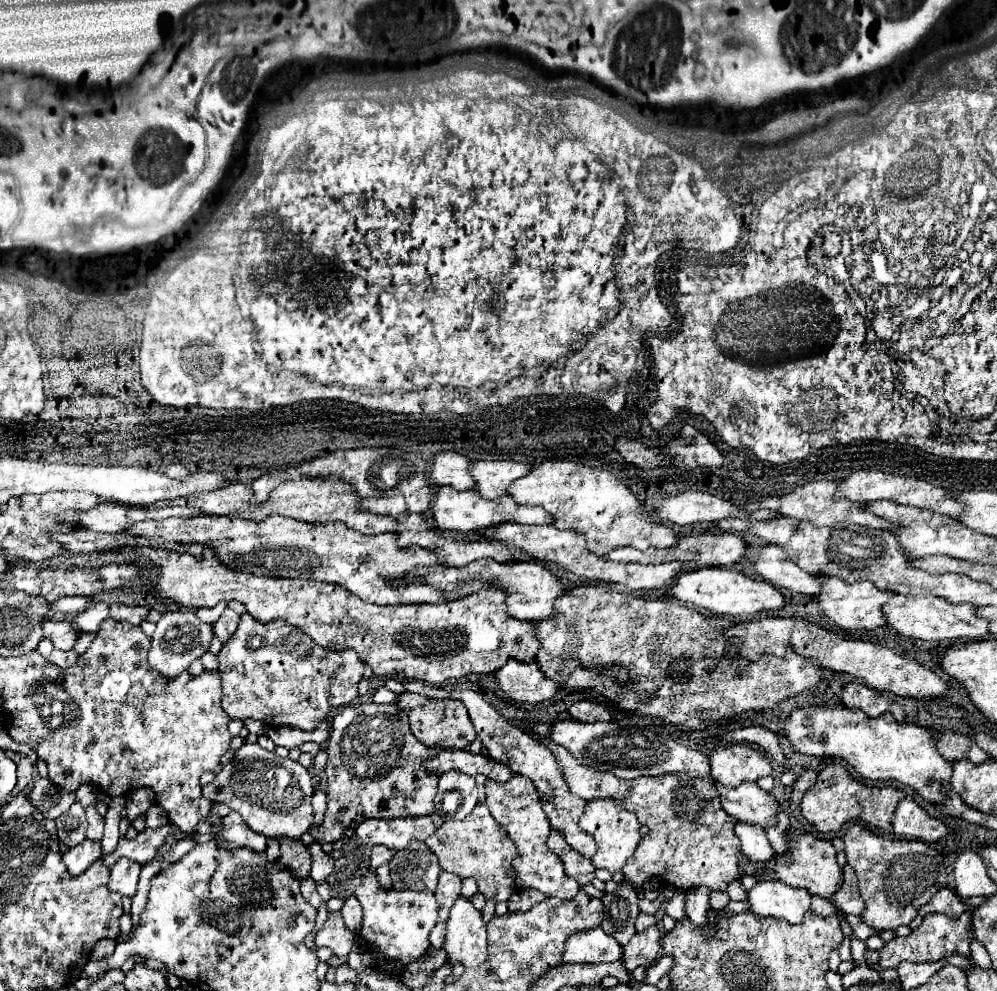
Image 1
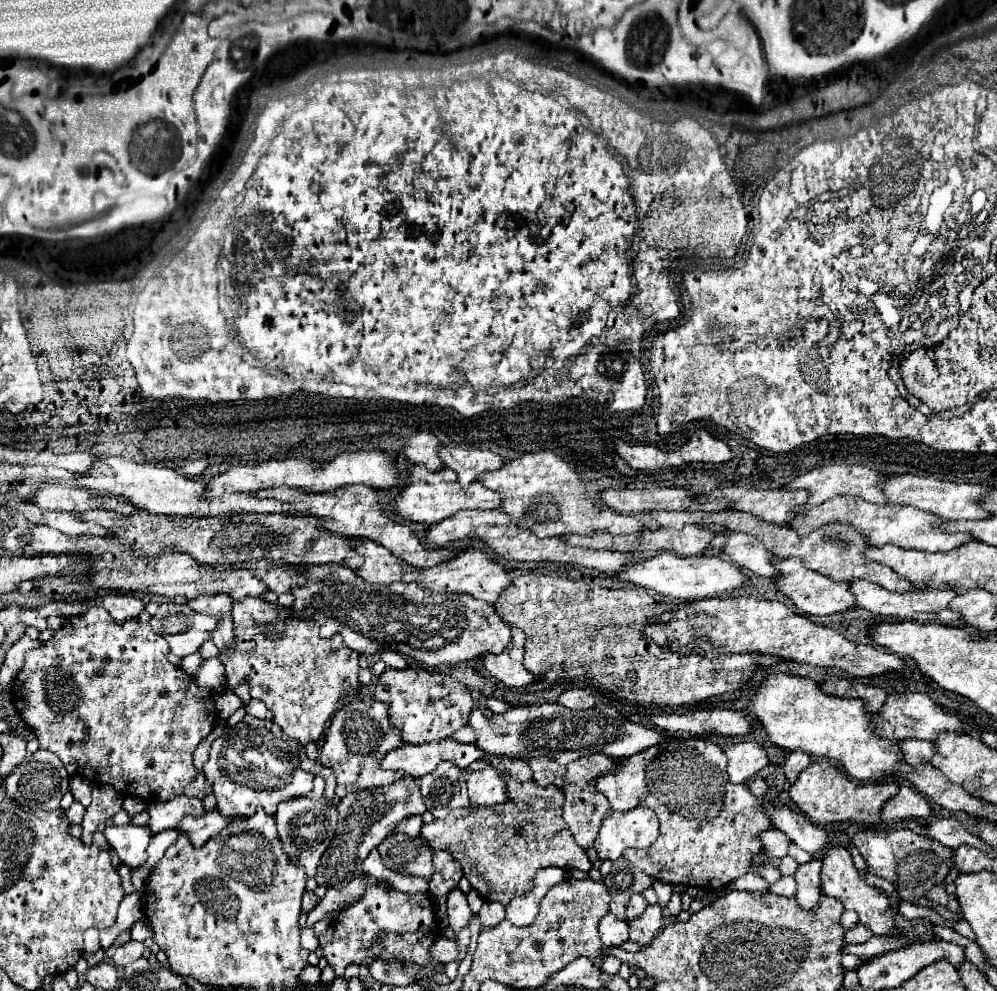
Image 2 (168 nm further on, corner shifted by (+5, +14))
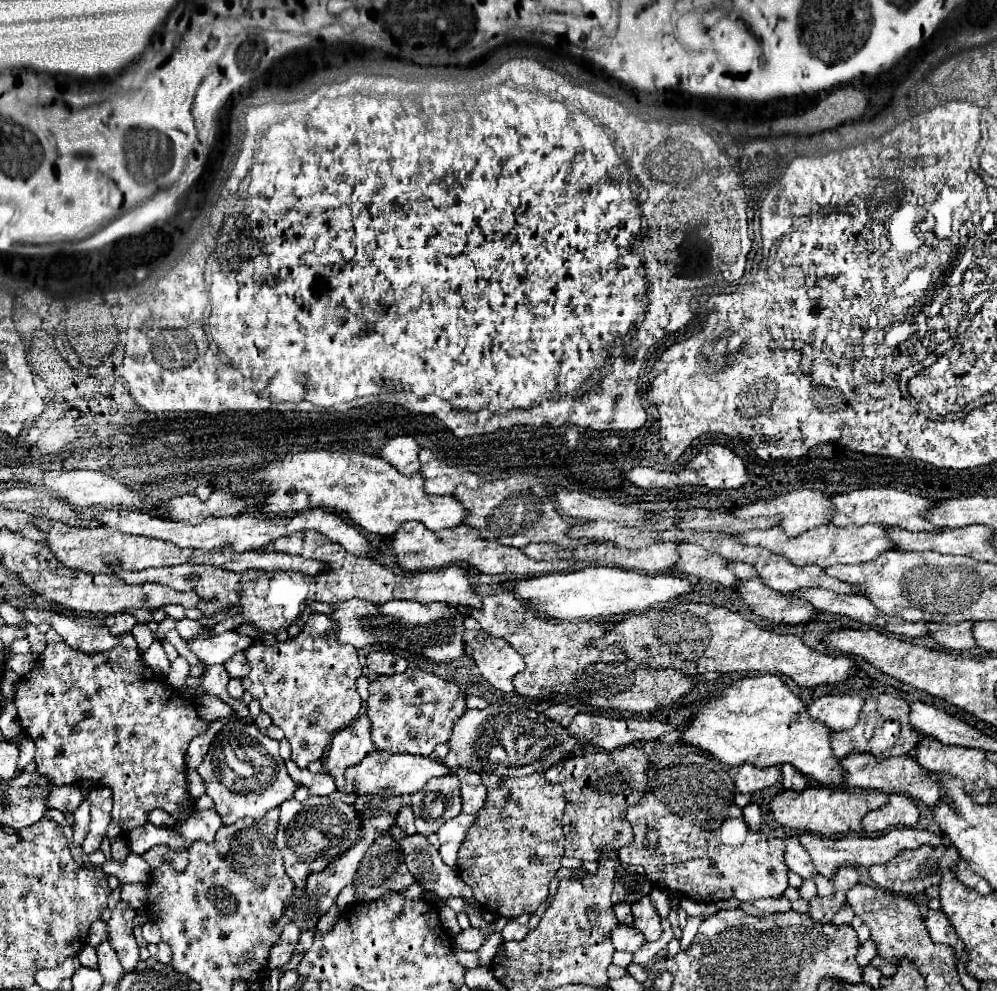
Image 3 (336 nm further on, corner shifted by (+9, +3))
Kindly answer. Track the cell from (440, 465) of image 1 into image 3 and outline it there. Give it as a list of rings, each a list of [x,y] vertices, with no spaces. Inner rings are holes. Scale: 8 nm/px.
[[[392,437],[380,451],[380,457],[396,467],[400,473],[418,473],[420,461],[418,461],[418,449],[420,445],[412,437]]]

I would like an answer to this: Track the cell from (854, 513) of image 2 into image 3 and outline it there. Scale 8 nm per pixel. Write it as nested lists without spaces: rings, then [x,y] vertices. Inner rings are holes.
[[[776,525],[766,531],[744,531],[734,535],[734,539],[742,545],[758,545],[768,549],[774,555],[786,557],[792,565],[804,567],[804,565],[818,565],[818,567],[828,567],[836,563],[862,563],[862,561],[872,561],[880,553],[892,549],[888,537],[884,537],[884,527],[880,525],[848,525],[848,527],[836,527],[836,525],[820,525],[816,529],[810,529],[802,533],[800,537],[788,539],[784,537],[784,531]]]

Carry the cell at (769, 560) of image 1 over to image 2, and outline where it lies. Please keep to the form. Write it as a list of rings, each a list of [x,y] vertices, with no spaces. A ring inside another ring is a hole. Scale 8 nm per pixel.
[[[728,532],[728,540],[722,546],[722,552],[736,562],[736,566],[746,568],[758,576],[778,578],[780,572],[772,564],[772,554],[766,550],[764,542],[752,534]]]

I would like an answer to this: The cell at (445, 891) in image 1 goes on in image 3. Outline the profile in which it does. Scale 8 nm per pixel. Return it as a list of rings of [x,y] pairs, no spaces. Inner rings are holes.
[[[392,825],[390,835],[400,843],[404,857],[406,857],[406,865],[408,865],[410,873],[416,877],[416,881],[420,881],[426,889],[434,891],[442,899],[458,895],[479,908],[473,892],[460,879],[458,871],[448,867],[442,861],[440,853],[428,843],[428,839],[424,835],[420,835],[420,833],[410,835],[410,833],[402,831],[398,825]]]

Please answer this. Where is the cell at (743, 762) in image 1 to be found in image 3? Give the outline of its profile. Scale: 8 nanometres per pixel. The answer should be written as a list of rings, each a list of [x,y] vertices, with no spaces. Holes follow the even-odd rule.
[[[742,765],[736,775],[736,789],[740,793],[754,793],[754,791],[762,791],[766,787],[772,787],[778,781],[782,781],[780,767],[756,769],[754,765]]]

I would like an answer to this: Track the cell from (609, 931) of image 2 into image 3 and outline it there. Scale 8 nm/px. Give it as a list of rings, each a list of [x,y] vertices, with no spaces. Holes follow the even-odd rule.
[[[618,925],[612,931],[612,943],[614,943],[616,951],[634,953],[634,951],[638,951],[644,945],[644,941],[646,941],[644,935],[638,929],[628,927],[628,925]]]

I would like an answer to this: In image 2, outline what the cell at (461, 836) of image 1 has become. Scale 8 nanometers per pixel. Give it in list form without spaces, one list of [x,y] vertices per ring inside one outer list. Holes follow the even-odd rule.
[[[508,780],[508,792],[510,792],[510,802],[500,804],[500,806],[480,806],[480,808],[456,808],[452,810],[444,819],[435,819],[430,824],[422,826],[420,836],[434,846],[434,850],[446,850],[450,852],[464,868],[464,876],[468,878],[470,886],[478,890],[478,894],[486,902],[500,902],[508,904],[512,896],[516,894],[526,894],[532,886],[530,880],[534,878],[534,872],[546,866],[558,866],[564,870],[582,870],[590,872],[592,862],[586,854],[584,848],[580,848],[572,832],[568,830],[566,822],[562,820],[562,804],[564,804],[564,794],[556,786],[546,786],[540,788],[536,782],[512,782]]]

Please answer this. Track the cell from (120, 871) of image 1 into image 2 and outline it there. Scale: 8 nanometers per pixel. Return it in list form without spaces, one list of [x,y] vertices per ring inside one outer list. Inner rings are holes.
[[[108,826],[104,830],[106,840],[110,842],[110,846],[114,848],[116,856],[120,858],[120,862],[124,866],[128,866],[130,870],[142,866],[146,862],[146,846],[152,838],[152,834],[148,834],[148,830],[144,830],[144,826]]]

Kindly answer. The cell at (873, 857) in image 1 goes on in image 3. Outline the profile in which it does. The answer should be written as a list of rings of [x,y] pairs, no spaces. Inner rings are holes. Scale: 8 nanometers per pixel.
[[[922,845],[922,847],[914,849],[914,851],[898,853],[896,859],[892,859],[892,861],[888,861],[884,865],[870,867],[870,877],[882,889],[904,893],[904,895],[920,895],[920,893],[924,893],[924,889],[940,883],[944,869],[950,869],[952,867],[952,871],[956,871],[958,861],[960,861],[960,855],[956,853],[956,847],[954,845],[938,845],[938,847]]]

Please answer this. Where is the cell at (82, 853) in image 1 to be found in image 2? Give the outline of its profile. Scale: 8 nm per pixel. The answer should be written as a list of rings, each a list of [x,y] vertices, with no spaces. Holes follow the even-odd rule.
[[[108,784],[94,786],[94,790],[92,790],[92,804],[86,810],[84,820],[80,824],[82,826],[80,840],[84,844],[90,844],[92,832],[96,830],[96,826],[100,822],[110,820],[122,808],[122,802],[124,802],[124,796],[120,792],[116,792],[112,786],[108,786]]]

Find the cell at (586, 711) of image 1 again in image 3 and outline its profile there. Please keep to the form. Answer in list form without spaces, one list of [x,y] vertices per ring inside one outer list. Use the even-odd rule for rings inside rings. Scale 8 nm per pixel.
[[[560,703],[560,705],[552,705],[552,707],[548,707],[548,709],[544,711],[544,715],[546,715],[548,719],[552,719],[552,721],[564,725],[564,727],[574,719],[576,713],[578,713],[576,707],[570,707],[570,705],[564,705],[564,703]]]

